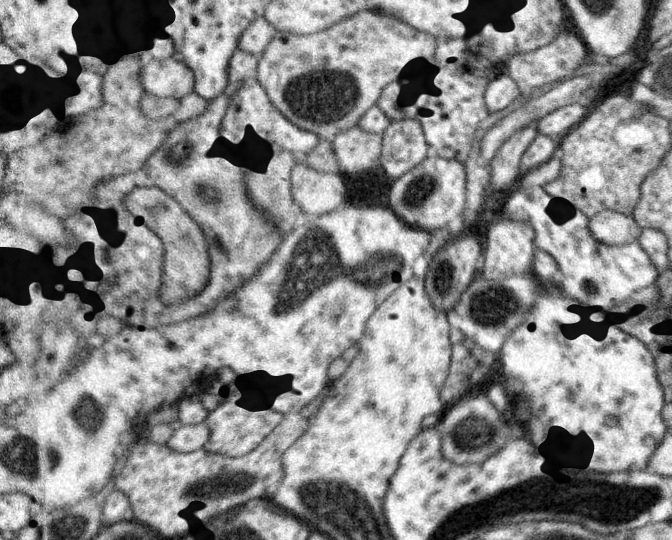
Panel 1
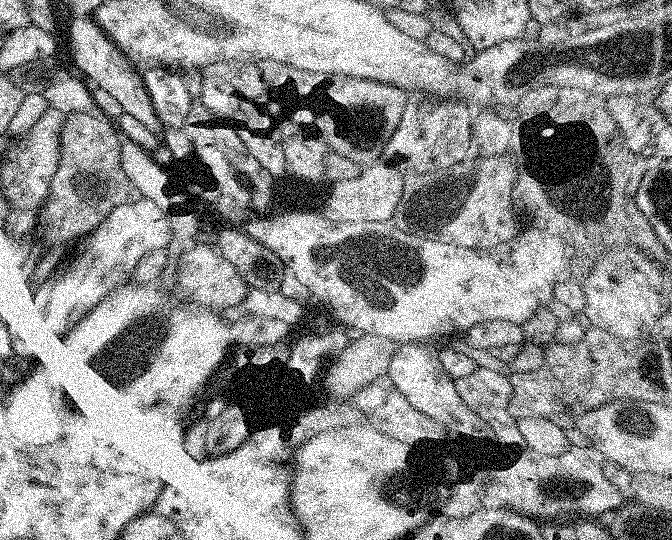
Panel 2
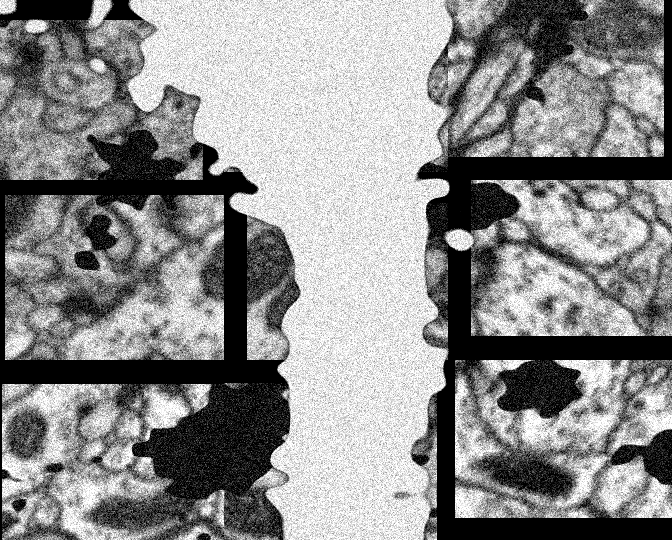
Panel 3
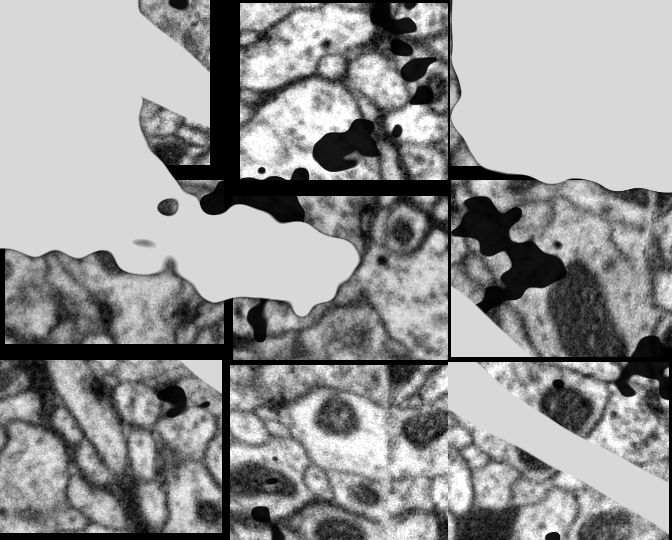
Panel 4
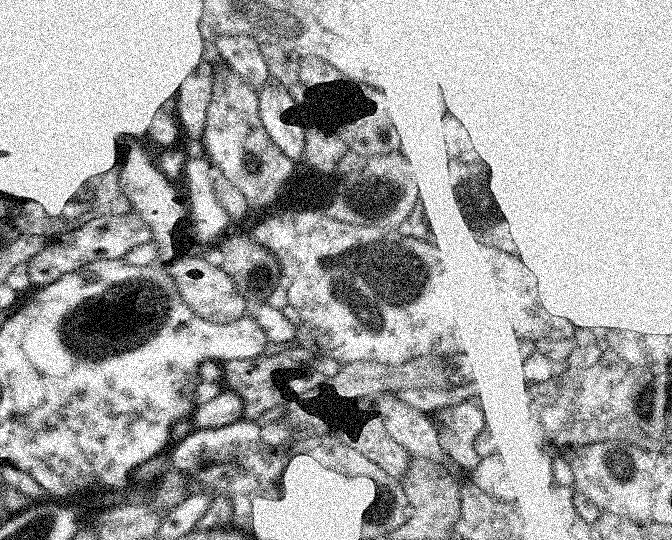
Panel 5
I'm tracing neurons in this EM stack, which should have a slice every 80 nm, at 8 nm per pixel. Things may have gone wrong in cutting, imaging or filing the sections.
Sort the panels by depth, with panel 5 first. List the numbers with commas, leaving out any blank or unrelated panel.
5, 2, 4, 3, 1

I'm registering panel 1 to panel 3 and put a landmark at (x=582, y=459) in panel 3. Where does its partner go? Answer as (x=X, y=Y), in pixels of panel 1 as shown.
(x=640, y=480)

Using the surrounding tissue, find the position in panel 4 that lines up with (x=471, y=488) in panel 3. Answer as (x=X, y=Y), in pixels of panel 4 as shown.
(x=338, y=329)

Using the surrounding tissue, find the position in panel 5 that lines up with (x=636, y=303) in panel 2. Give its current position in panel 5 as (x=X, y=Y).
(x=658, y=339)

